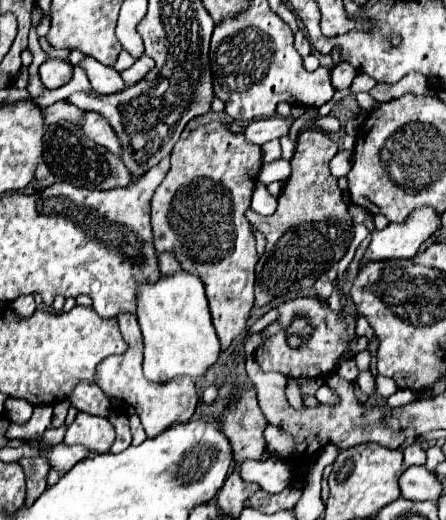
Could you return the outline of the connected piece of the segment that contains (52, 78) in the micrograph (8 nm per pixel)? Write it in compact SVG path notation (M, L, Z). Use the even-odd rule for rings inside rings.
M47 59L39 67L39 77L45 89L59 89L73 77L73 65L61 59Z

